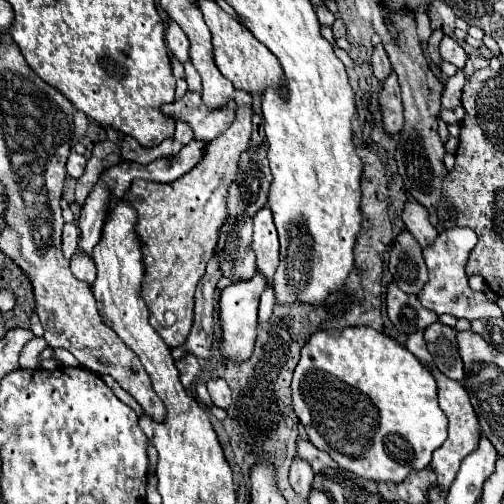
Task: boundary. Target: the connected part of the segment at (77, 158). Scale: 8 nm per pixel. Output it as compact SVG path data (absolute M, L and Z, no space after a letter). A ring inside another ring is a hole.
M72 151L70 157L68 157L68 163L66 163L66 171L68 171L70 177L78 179L84 173L84 165L86 165L86 157L78 155L76 151Z

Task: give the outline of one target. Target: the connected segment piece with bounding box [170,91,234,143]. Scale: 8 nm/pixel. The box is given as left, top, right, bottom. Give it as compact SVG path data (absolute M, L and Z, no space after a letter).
M188 91L176 103L176 107L178 109L174 113L170 113L170 117L178 119L178 121L186 121L190 125L190 129L194 131L194 139L204 141L204 143L210 143L214 137L224 133L228 129L228 125L232 125L232 121L234 121L232 103L226 109L210 111L202 105L200 95L192 93L192 91Z

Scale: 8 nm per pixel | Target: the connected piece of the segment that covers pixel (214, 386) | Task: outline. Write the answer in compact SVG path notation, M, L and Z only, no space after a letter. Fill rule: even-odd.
M210 379L210 381L206 381L206 387L208 387L208 393L212 395L212 403L222 409L228 409L228 405L230 405L228 383L224 379Z

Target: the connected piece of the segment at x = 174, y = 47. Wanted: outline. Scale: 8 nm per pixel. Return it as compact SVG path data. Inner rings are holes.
M170 21L170 25L168 25L166 43L168 43L168 47L170 47L176 61L186 63L190 59L190 41L186 39L186 33L174 21Z

